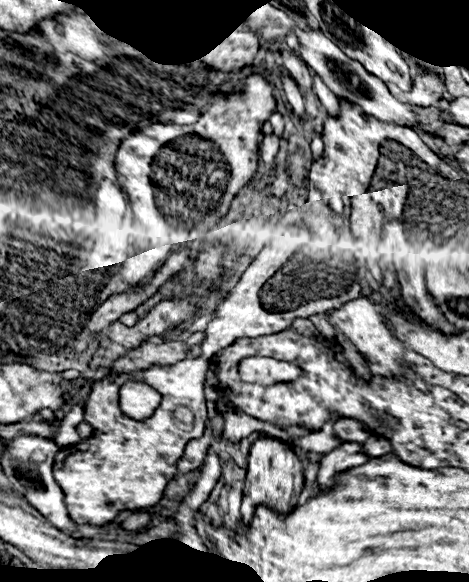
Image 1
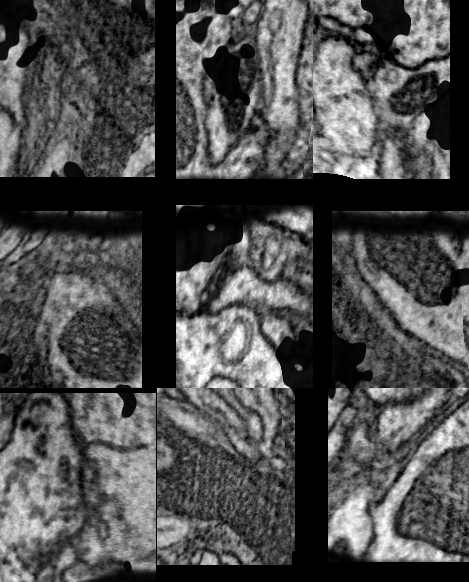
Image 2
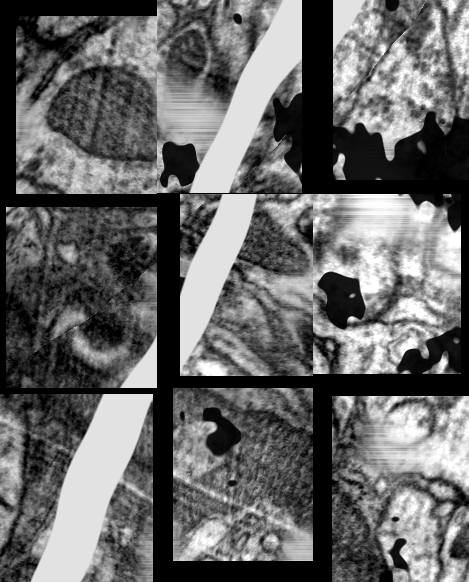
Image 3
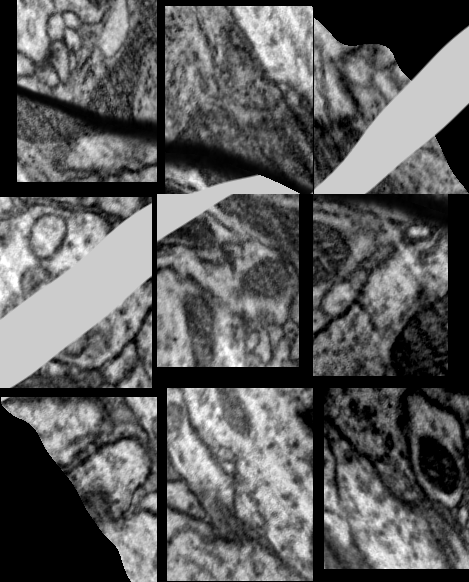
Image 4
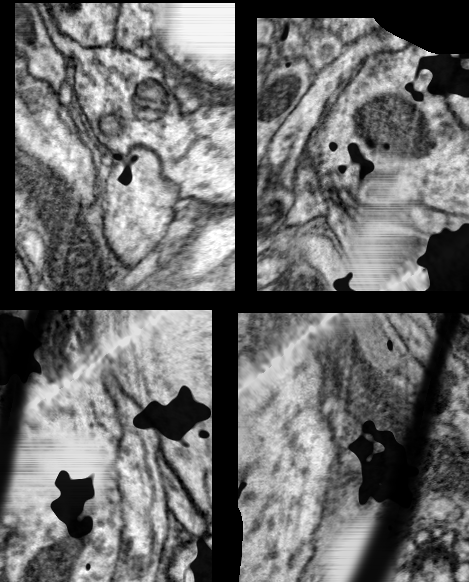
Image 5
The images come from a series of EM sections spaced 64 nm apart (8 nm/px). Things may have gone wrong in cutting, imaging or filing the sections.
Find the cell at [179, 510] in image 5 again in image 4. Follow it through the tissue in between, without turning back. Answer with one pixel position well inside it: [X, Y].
[177, 494]

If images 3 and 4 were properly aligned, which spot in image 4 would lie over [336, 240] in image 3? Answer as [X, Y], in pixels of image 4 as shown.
[196, 359]

